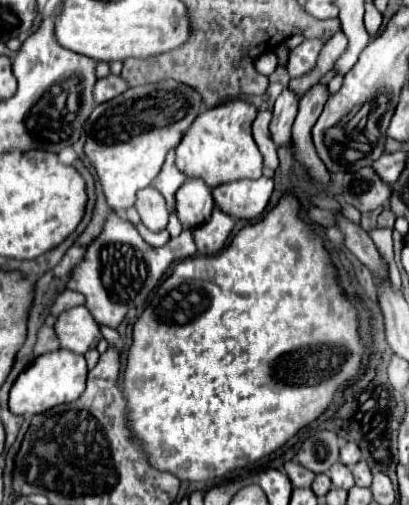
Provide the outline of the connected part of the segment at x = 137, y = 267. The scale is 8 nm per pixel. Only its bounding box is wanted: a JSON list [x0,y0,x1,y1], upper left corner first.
[67,212,197,328]

